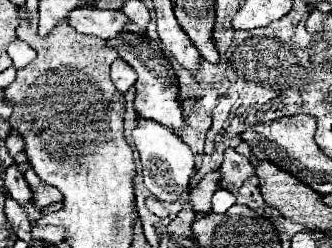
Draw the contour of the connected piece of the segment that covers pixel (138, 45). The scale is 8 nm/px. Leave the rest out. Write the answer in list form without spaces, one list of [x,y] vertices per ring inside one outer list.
[[[121,33],[121,37],[117,39],[109,39],[107,45],[111,49],[117,47],[119,57],[129,63],[139,79],[137,79],[137,97],[135,97],[135,111],[139,117],[143,119],[151,119],[159,125],[165,125],[171,131],[181,131],[185,129],[185,117],[183,117],[183,109],[179,105],[179,89],[177,89],[177,77],[173,73],[171,63],[167,61],[167,57],[163,55],[161,47],[155,41],[149,41],[145,35],[135,35],[135,33]]]

